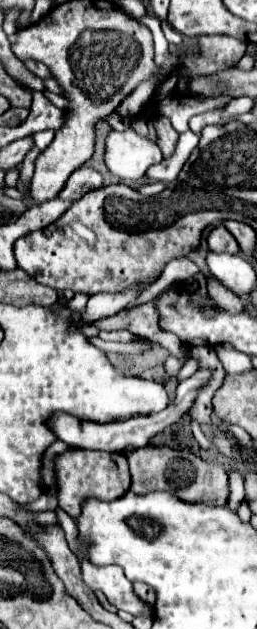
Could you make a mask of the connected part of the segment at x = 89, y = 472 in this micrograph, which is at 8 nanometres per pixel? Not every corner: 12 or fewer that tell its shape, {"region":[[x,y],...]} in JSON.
{"region":[[69,448],[55,460],[57,500],[73,518],[87,496],[129,486],[123,454]]}

